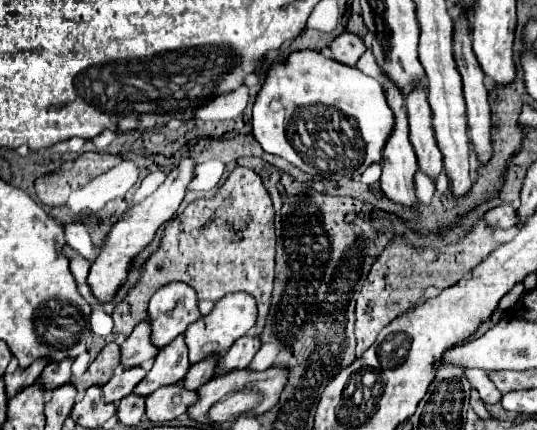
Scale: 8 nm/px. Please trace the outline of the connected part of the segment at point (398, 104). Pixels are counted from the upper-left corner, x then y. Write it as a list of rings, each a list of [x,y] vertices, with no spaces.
[[[386,79],[386,99],[388,99],[388,105],[390,109],[394,111],[396,115],[396,127],[382,151],[382,179],[380,179],[380,189],[382,193],[398,203],[398,205],[404,205],[404,207],[416,207],[418,205],[418,199],[416,199],[416,193],[414,193],[414,175],[418,171],[418,163],[416,163],[416,153],[410,145],[410,139],[408,139],[408,119],[406,119],[406,113],[402,111],[402,105],[404,105],[404,97],[402,93],[392,85],[392,81]]]

